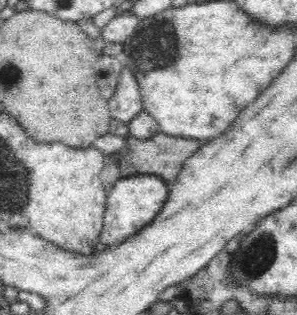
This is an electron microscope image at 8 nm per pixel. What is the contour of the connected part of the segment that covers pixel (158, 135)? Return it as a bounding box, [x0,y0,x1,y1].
[101,132,202,191]

